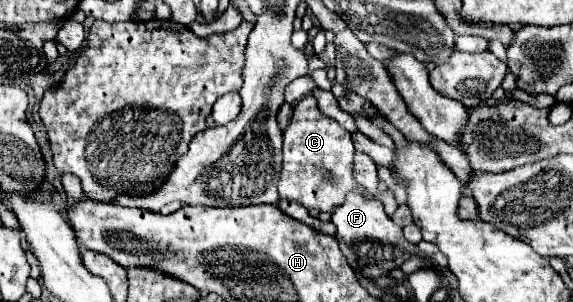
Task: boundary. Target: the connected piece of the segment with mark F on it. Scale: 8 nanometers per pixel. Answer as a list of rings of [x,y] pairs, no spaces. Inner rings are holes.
[[[352,189],[352,193],[348,193],[348,197],[336,205],[336,209],[332,209],[330,213],[330,221],[336,225],[336,235],[342,243],[346,245],[356,245],[358,241],[380,241],[380,243],[388,243],[388,245],[398,245],[410,253],[416,251],[416,245],[408,243],[402,235],[402,227],[398,227],[384,211],[384,205],[382,201],[378,199],[368,199],[360,193],[360,189]]]

